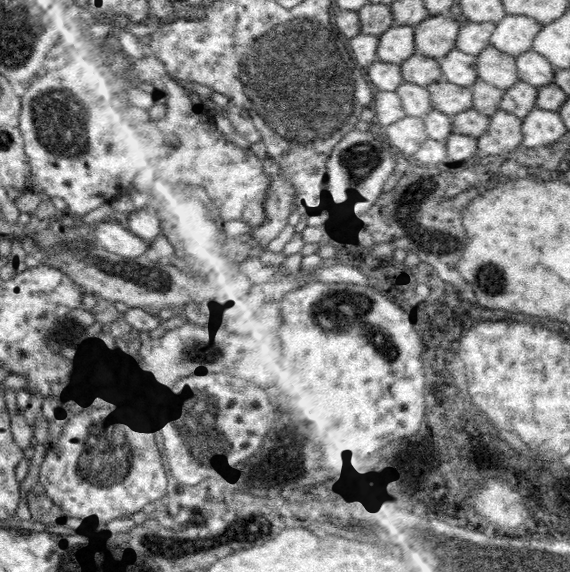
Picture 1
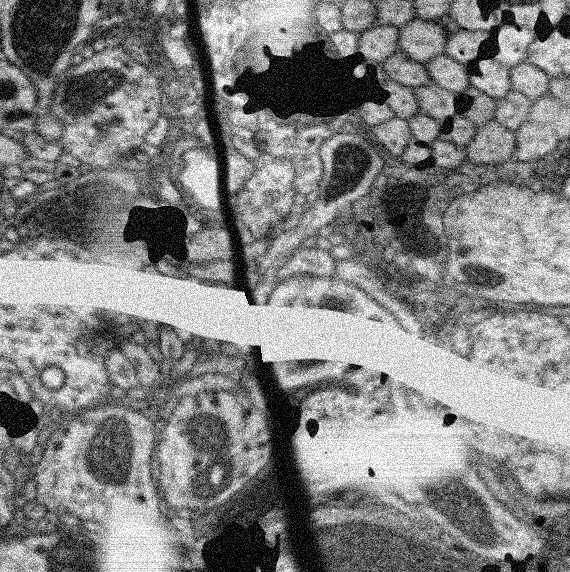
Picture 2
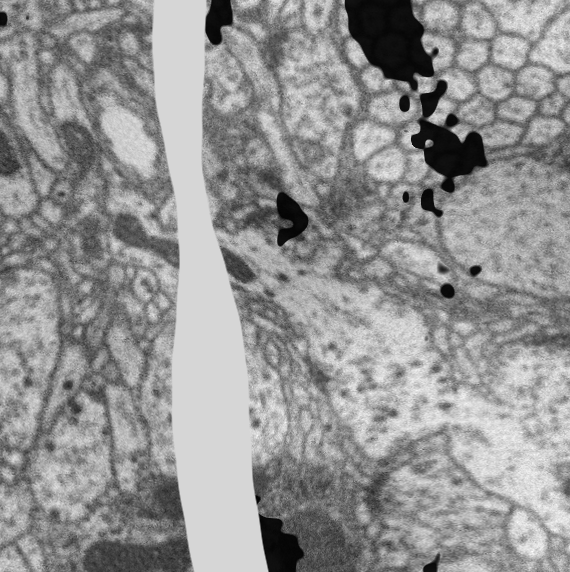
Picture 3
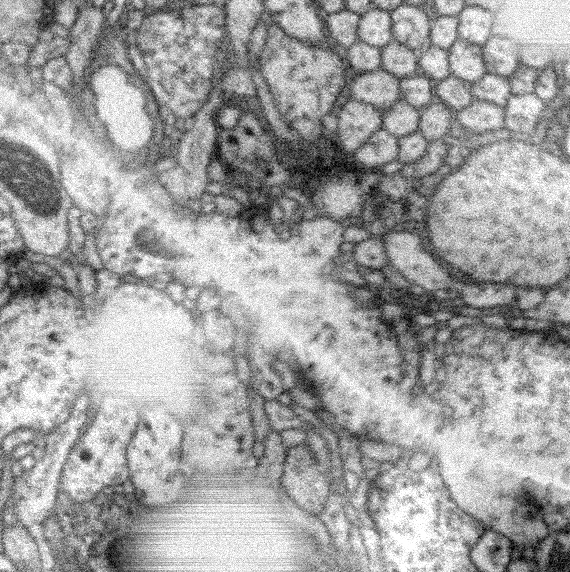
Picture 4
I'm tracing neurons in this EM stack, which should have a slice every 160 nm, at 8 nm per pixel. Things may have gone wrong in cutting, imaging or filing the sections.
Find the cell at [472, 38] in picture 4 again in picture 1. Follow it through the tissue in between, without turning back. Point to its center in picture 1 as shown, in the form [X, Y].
[514, 35]

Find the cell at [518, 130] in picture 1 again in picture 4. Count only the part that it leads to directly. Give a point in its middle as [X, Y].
[485, 116]

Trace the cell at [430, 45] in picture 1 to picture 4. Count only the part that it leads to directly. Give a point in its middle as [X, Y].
[410, 26]

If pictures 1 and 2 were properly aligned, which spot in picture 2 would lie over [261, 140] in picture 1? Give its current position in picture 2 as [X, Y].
[258, 129]

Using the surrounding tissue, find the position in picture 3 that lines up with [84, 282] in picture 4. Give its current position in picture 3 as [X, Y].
[62, 265]

